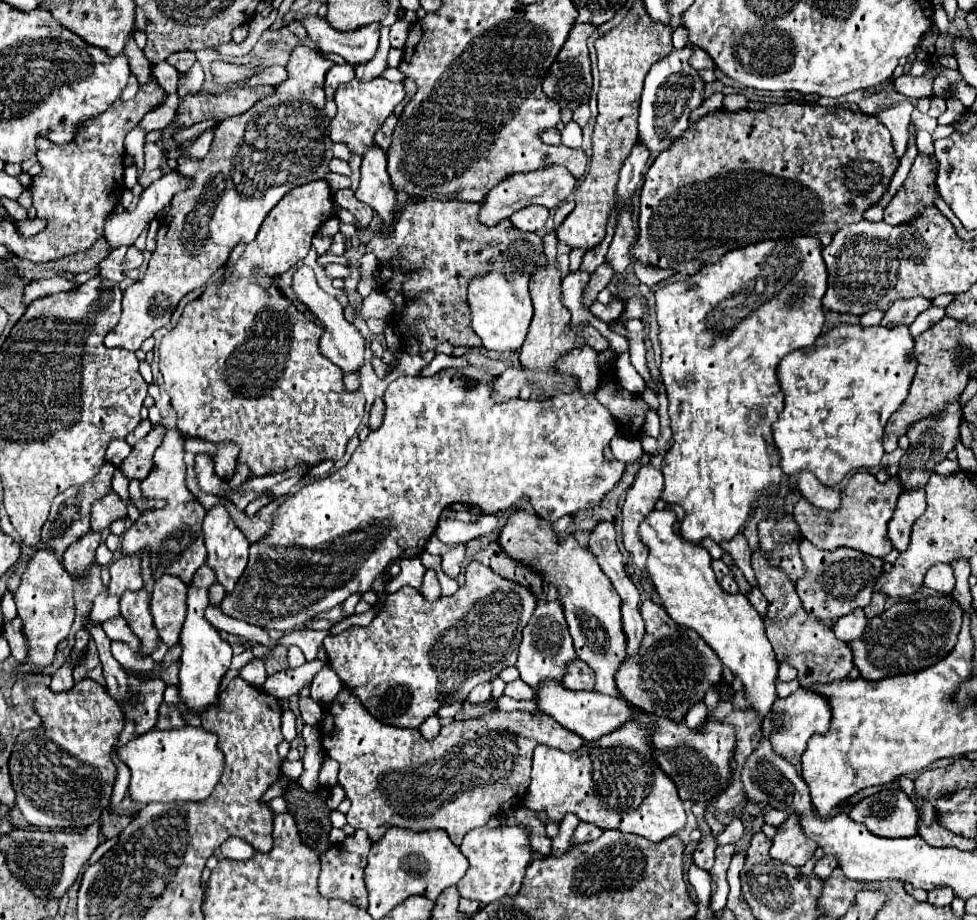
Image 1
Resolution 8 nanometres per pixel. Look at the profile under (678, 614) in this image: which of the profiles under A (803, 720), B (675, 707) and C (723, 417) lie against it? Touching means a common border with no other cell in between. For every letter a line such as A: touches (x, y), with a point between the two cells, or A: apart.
A: touches (769, 708)
B: touches (693, 631)
C: touches (687, 540)

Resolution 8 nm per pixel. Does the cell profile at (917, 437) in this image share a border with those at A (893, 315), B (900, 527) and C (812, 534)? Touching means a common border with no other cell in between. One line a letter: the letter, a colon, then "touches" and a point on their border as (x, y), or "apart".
A: apart
B: touches (911, 490)
C: touches (900, 483)

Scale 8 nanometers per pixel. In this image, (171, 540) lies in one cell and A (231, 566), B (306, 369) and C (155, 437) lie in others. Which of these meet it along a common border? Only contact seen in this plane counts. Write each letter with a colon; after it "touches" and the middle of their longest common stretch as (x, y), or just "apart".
A: touches (203, 538)
B: touches (180, 432)
C: touches (153, 456)

